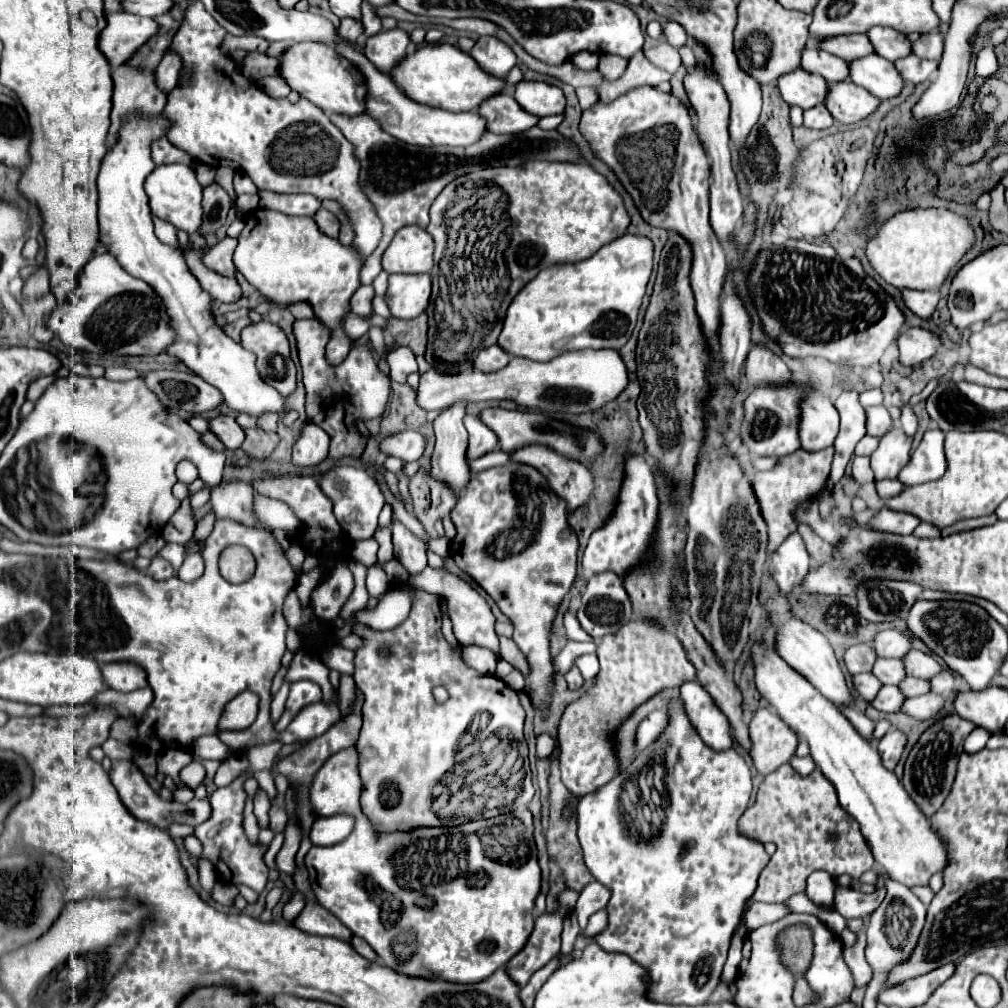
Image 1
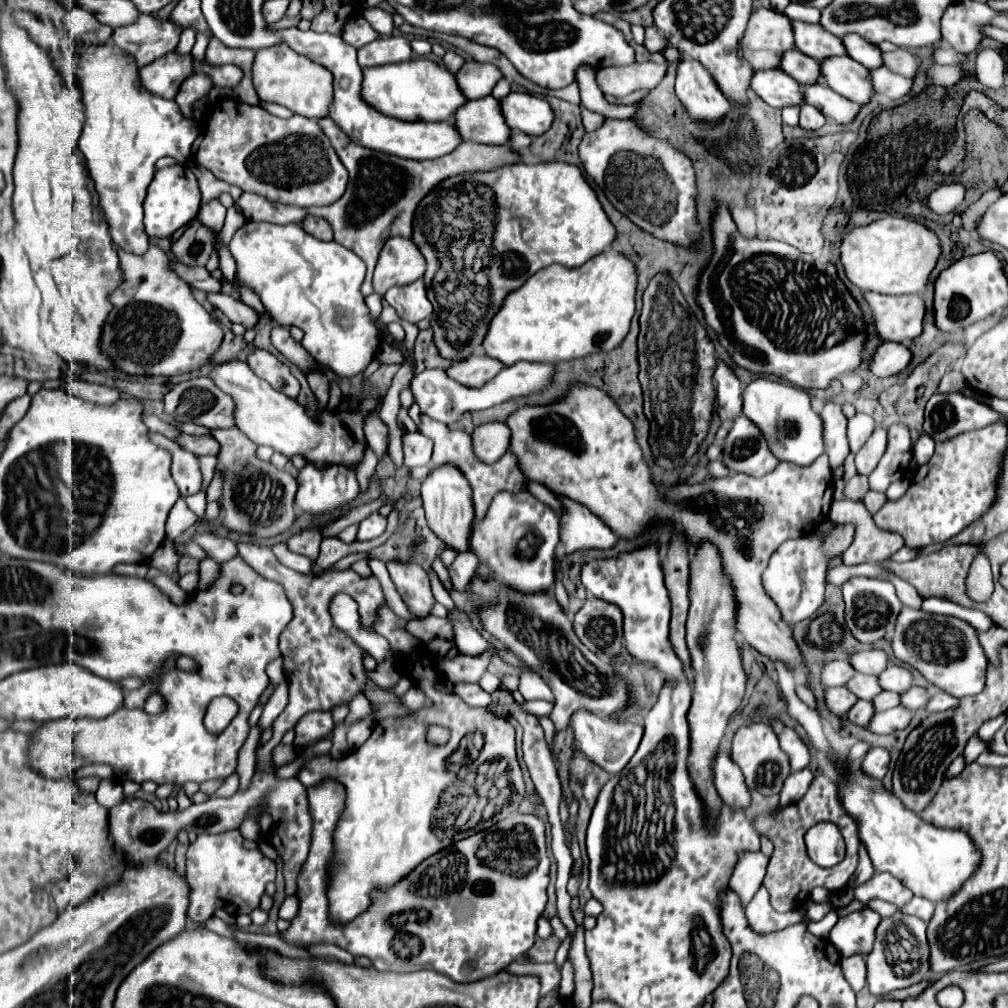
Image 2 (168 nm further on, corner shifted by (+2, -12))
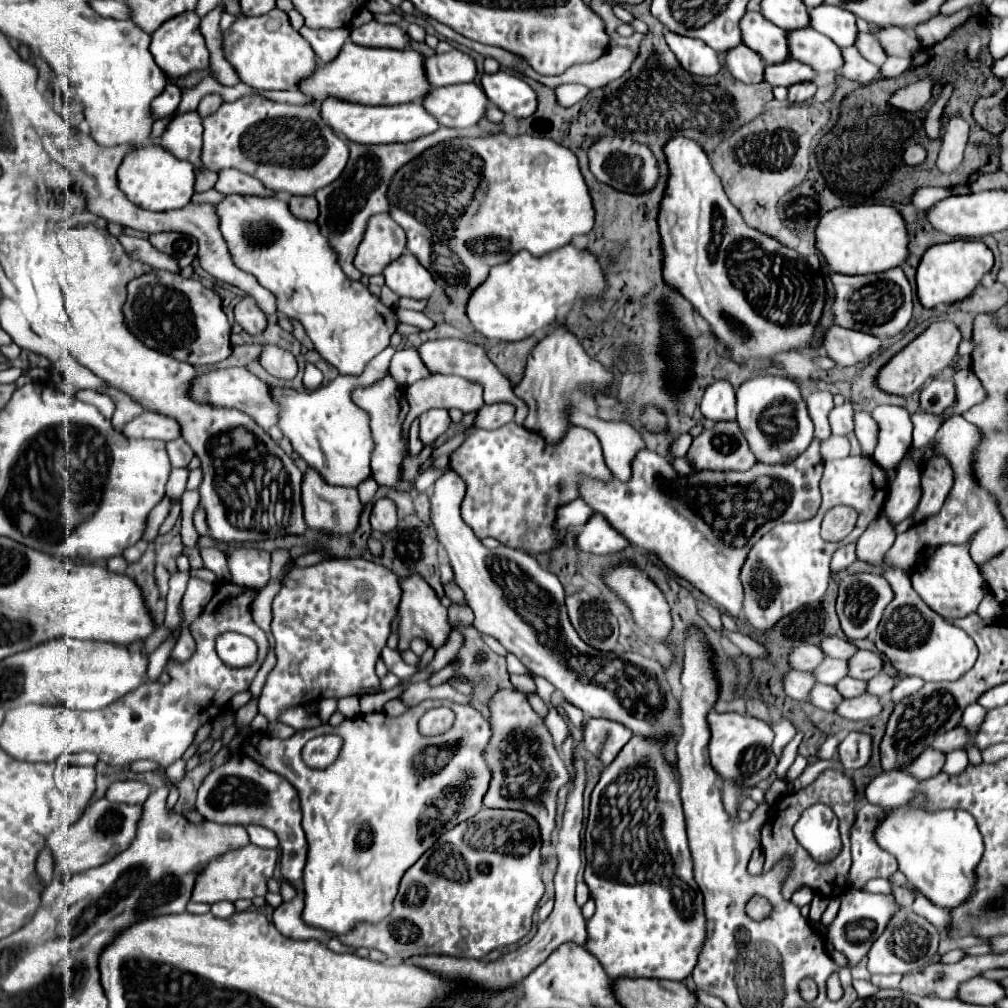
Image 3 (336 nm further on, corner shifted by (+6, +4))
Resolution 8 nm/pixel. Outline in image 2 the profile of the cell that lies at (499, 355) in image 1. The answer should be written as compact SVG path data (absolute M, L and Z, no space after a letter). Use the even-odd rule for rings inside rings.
M469 356L465 360L453 362L447 368L447 376L451 376L455 382L463 384L463 386L483 386L487 380L491 380L499 370L503 368L503 364L495 358L489 356Z

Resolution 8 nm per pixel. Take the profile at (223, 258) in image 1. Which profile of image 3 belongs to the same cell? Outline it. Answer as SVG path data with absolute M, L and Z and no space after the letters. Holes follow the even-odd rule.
M121 236L121 244L123 244L123 248L127 248L127 252L131 254L133 260L145 262L145 264L149 264L153 268L165 268L169 272L181 272L179 258L169 256L165 252L159 252L153 244L149 244L149 240Z

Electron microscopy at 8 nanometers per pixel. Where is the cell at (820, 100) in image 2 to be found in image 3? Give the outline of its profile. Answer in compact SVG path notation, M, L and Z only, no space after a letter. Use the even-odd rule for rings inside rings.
M787 60L787 64L775 64L767 66L767 82L773 86L793 86L801 82L813 82L815 80L813 68L807 68L807 64L801 64L797 60Z

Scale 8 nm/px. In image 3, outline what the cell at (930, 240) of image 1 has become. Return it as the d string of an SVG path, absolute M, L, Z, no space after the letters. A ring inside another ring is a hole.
M857 204L841 206L827 212L817 226L817 248L825 256L827 266L839 274L879 274L901 266L909 256L909 234L905 218L893 206L885 204Z

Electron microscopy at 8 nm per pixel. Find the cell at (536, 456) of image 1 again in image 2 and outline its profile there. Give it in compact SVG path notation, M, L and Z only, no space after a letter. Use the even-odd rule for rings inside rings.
M559 496L559 500L563 502L563 510L561 510L561 546L565 550L565 554L573 554L577 550L609 550L617 544L617 536L593 514L587 512L585 506L575 504L569 498Z

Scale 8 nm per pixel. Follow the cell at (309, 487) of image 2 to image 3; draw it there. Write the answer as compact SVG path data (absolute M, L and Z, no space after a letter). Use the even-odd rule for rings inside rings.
M307 468L303 474L303 484L301 484L301 502L303 502L303 512L305 512L305 522L311 528L319 530L331 530L335 534L349 534L357 528L359 514L361 514L361 500L357 496L355 488L347 486L331 486L315 472L315 468Z

